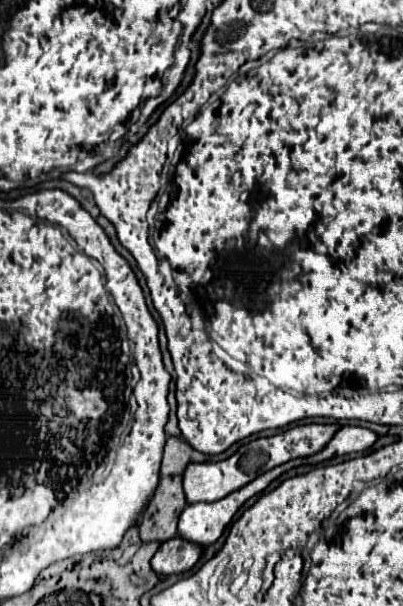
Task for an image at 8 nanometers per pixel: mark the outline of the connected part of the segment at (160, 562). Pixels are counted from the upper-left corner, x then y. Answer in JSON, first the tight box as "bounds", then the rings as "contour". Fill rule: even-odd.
{"bounds":[151,537,203,575],"contour":[[[173,537],[165,541],[159,551],[153,555],[151,565],[159,575],[173,575],[189,571],[201,557],[203,547],[191,543],[183,537]]]}

